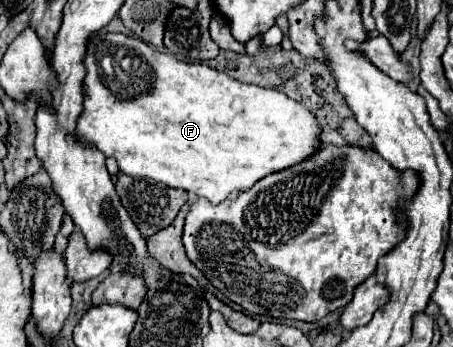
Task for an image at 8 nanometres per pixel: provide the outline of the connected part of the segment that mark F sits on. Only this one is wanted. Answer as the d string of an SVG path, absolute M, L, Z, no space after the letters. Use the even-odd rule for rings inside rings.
M94 34L88 42L84 64L88 70L84 80L86 100L84 112L78 118L78 136L84 144L94 144L100 152L114 158L124 174L152 178L220 204L232 192L244 192L264 176L308 160L320 148L322 130L306 106L292 102L292 98L278 90L240 84L204 64L182 62L152 50L140 39L124 34ZM136 56L150 68L150 74L144 78L136 76Z

